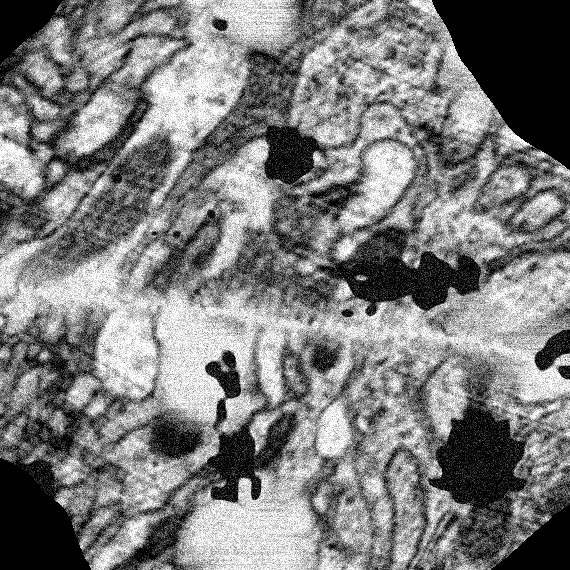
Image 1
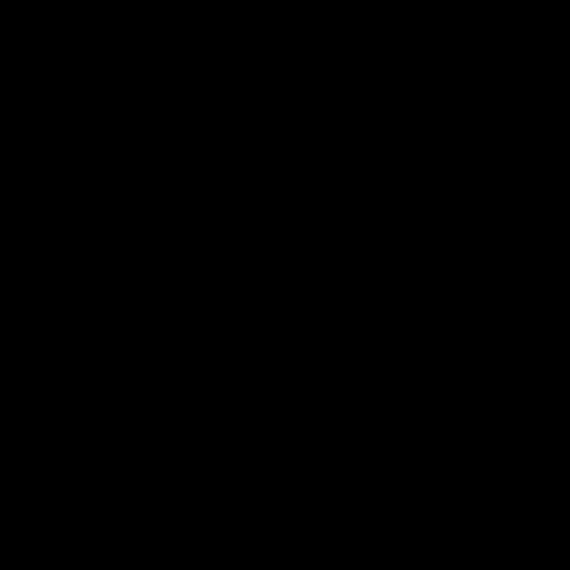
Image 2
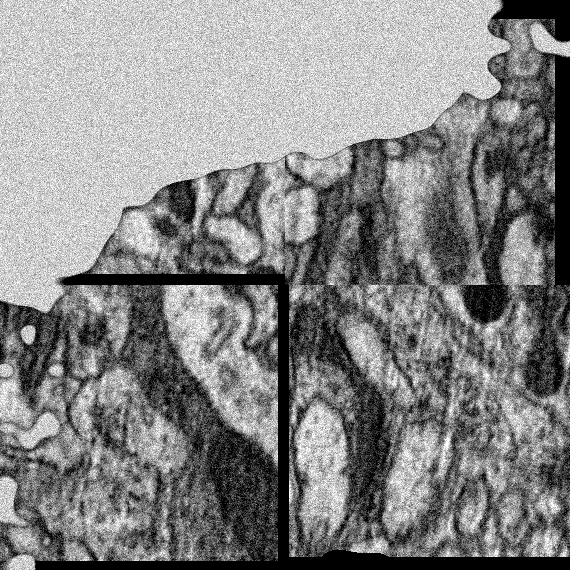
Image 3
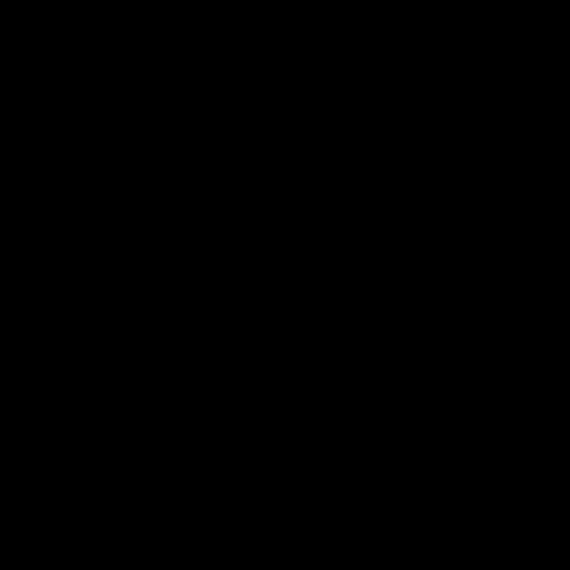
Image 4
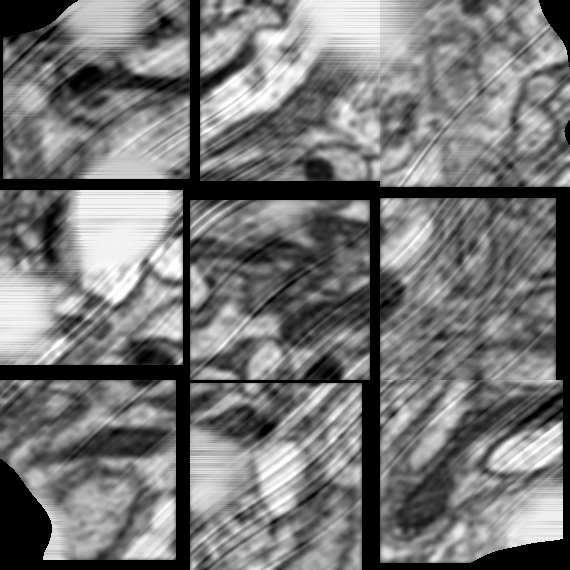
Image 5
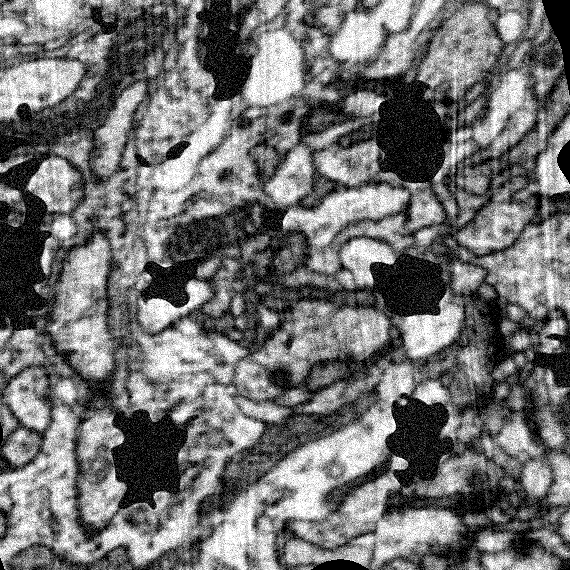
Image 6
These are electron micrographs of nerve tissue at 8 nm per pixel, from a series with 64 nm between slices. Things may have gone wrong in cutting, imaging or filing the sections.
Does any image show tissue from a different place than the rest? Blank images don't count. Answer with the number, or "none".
none

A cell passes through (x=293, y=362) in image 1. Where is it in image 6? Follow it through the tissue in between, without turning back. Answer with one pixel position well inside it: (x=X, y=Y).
(x=265, y=156)

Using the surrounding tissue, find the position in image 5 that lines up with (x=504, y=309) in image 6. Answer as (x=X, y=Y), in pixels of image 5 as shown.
(x=37, y=266)

